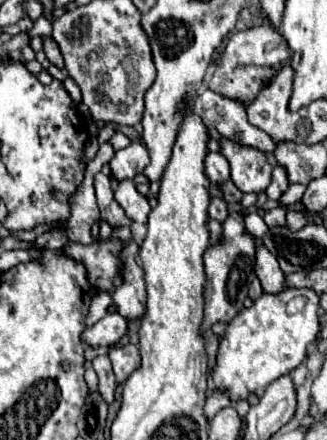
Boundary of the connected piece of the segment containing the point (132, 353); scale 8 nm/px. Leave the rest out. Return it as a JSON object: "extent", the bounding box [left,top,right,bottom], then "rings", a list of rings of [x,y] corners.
{"extent":[109,343,141,383],"rings":[[[127,343],[125,347],[111,347],[109,359],[113,363],[113,373],[117,383],[125,383],[125,379],[141,365],[139,349],[131,343]]]}

